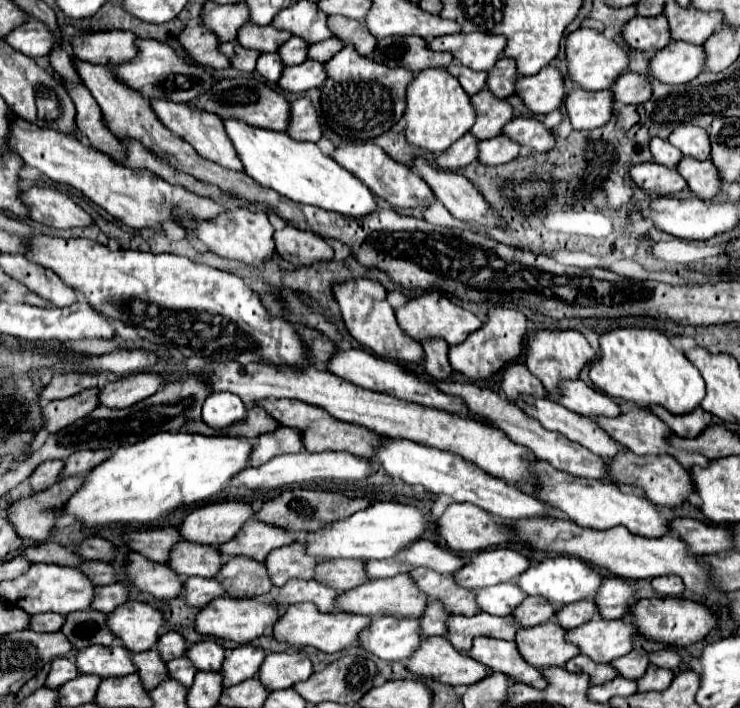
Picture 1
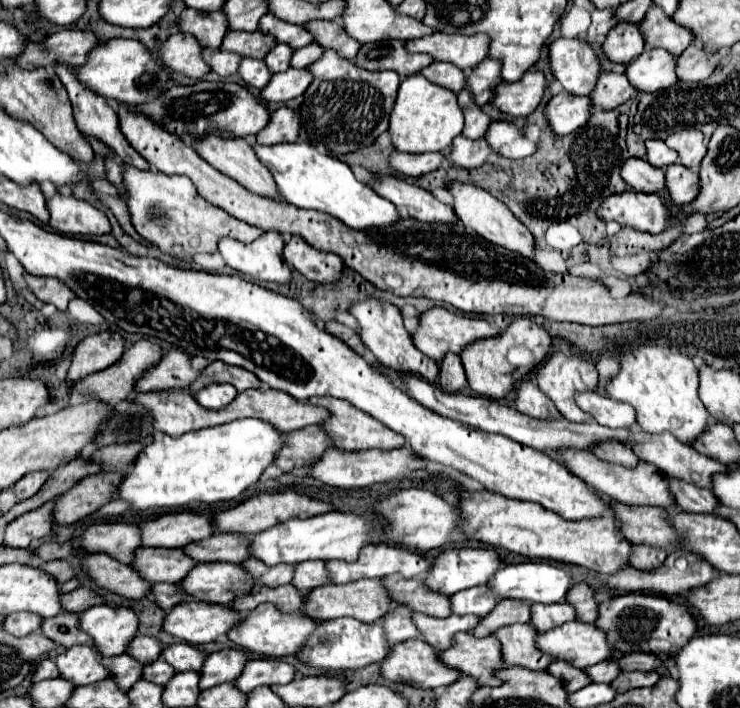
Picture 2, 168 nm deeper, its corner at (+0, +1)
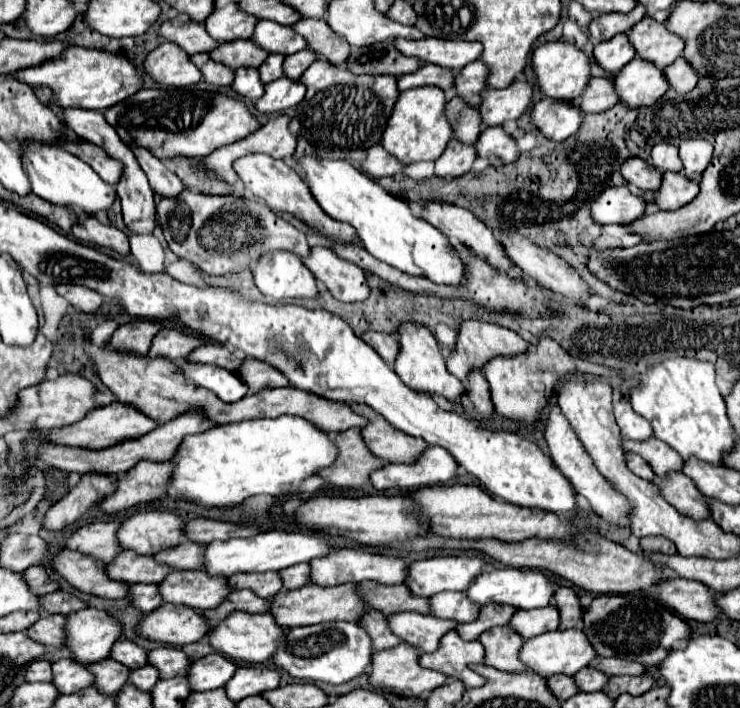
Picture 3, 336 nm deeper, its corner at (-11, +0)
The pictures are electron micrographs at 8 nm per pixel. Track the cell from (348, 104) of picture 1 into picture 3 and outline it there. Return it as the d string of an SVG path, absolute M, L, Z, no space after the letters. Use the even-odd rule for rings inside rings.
M319 58L299 80L307 86L307 94L297 106L301 134L307 136L317 150L351 152L367 150L381 142L399 98L395 76L355 76L349 68L331 66L331 62Z

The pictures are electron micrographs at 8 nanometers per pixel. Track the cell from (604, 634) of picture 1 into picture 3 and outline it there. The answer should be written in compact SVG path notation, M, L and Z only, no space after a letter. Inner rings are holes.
M569 628L569 630L557 630L557 632L547 632L541 636L535 636L531 640L527 640L523 644L523 650L519 654L523 658L523 662L527 662L527 666L541 674L541 676L551 676L557 672L565 672L565 674L577 674L581 668L589 666L589 662L593 658L597 658L595 648L591 646L589 638L585 636L585 632L581 628Z

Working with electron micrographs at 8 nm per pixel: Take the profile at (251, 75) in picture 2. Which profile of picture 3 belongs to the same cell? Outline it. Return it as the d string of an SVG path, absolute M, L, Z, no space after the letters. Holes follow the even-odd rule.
M239 68L235 72L235 80L231 86L233 86L235 94L239 94L243 98L251 98L251 100L259 100L265 90L265 84L261 82L257 68Z

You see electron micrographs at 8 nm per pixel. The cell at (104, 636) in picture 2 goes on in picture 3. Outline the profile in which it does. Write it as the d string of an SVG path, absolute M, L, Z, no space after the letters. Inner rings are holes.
M83 608L67 616L67 648L79 662L95 664L111 656L113 644L121 638L123 628L105 610Z

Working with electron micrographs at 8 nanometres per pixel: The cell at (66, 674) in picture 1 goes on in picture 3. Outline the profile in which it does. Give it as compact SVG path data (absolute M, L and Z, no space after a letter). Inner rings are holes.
M35 660L29 664L25 672L27 682L51 682L53 680L53 670L49 660Z

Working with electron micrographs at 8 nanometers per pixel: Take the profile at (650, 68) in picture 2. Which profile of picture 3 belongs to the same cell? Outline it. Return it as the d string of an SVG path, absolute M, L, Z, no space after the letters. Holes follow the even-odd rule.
M639 56L619 70L613 80L621 104L631 108L653 106L669 90L669 82L663 70Z

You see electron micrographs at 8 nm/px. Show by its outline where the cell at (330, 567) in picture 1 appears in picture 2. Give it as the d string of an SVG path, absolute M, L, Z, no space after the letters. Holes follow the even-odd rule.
M302 561L300 565L294 565L292 585L296 585L300 593L326 583L328 583L328 571L324 567L324 561Z

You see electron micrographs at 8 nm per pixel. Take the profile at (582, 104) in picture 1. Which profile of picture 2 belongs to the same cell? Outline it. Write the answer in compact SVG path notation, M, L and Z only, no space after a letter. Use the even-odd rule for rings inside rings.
M560 91L546 103L544 115L548 119L550 129L556 135L568 135L586 125L590 117L590 107L592 103L588 97L578 97L578 95Z

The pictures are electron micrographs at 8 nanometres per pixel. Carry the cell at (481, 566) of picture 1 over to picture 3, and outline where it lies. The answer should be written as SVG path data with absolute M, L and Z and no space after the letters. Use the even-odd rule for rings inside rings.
M437 556L413 562L405 584L417 596L435 596L445 590L467 590L483 572L485 560L479 556Z

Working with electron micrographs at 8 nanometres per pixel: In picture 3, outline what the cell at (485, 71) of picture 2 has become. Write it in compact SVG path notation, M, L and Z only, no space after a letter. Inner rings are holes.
M475 60L471 64L467 64L461 72L455 74L455 90L457 94L463 94L463 98L467 98L467 102L471 102L471 106L479 108L481 106L481 92L487 88L487 76L489 76L489 68L485 62Z

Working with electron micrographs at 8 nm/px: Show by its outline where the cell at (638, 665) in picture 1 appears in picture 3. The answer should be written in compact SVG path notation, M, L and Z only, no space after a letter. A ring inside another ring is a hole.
M583 668L583 670L579 670L579 674L575 674L575 682L579 682L581 692L603 690L607 680L609 680L609 674L595 670L595 668Z

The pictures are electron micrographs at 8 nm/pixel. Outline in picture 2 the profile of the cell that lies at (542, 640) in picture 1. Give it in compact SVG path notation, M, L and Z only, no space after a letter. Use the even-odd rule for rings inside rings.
M510 625L492 633L500 641L500 655L504 657L506 667L524 667L532 671L542 671L552 663L552 657L546 657L536 649L536 631L532 625Z

